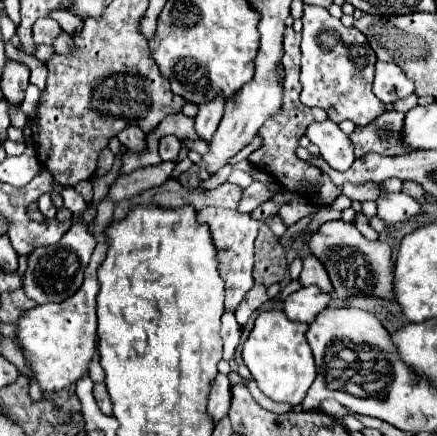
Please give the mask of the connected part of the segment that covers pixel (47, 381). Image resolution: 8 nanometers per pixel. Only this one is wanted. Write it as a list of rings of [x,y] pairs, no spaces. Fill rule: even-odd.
[[[104,235],[98,237],[94,255],[84,271],[82,287],[62,303],[38,305],[32,311],[26,311],[18,321],[18,339],[26,355],[32,375],[38,379],[44,391],[60,391],[74,385],[78,379],[88,375],[88,367],[96,353],[96,295],[98,279],[96,267],[100,265],[106,253]]]

